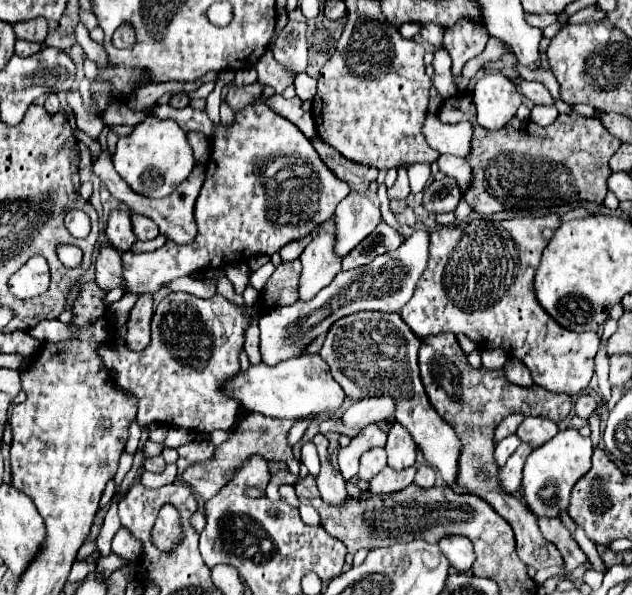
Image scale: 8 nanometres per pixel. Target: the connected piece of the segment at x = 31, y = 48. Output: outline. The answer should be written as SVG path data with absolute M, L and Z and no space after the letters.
M16 41L16 55L22 55L22 57L30 57L34 53L40 51L40 45L36 43L26 43L26 41Z

